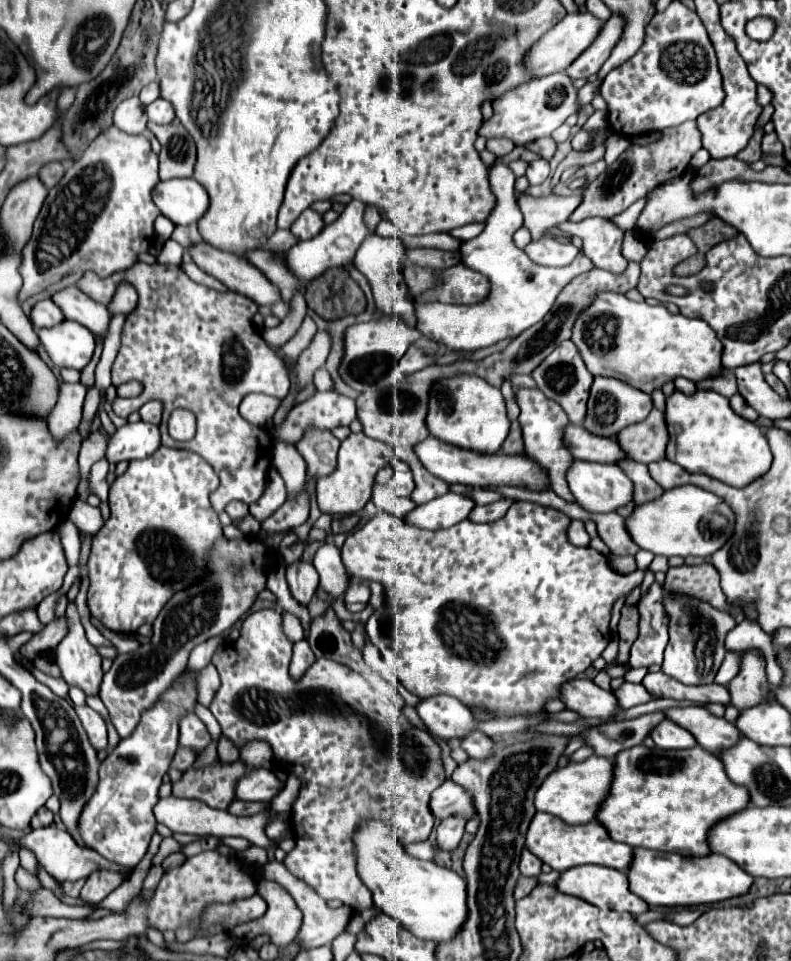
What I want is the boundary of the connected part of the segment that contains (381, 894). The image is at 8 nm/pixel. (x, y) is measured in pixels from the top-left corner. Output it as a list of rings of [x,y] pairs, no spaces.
[[[368,821],[360,833],[356,833],[356,857],[358,857],[358,869],[364,885],[372,891],[374,905],[394,917],[402,923],[404,929],[408,929],[412,935],[436,943],[446,943],[458,935],[464,921],[468,919],[468,905],[466,905],[466,881],[456,875],[450,869],[438,867],[434,861],[420,861],[414,857],[408,857],[404,853],[402,843],[394,837],[392,829],[384,825],[384,821]]]

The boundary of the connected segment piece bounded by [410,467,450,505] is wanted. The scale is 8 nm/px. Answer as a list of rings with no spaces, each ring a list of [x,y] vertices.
[[[418,467],[418,477],[414,477],[414,481],[416,481],[416,491],[412,493],[410,499],[416,501],[418,505],[428,503],[428,501],[432,501],[432,499],[436,499],[440,495],[446,495],[450,491],[448,483],[434,477],[424,467]]]

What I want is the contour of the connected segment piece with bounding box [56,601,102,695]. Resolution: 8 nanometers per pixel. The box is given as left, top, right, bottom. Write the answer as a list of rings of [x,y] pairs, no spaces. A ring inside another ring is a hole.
[[[70,601],[66,609],[68,633],[56,647],[56,663],[68,685],[78,685],[86,695],[98,693],[102,681],[102,657],[98,649],[86,639],[76,603]]]

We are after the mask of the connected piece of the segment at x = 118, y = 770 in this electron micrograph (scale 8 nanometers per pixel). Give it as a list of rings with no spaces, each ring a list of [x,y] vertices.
[[[188,673],[190,677],[184,681],[184,685],[168,689],[158,703],[144,713],[136,733],[122,739],[118,747],[104,759],[104,767],[100,767],[100,785],[80,817],[80,833],[86,845],[120,867],[134,869],[144,859],[150,837],[156,829],[152,809],[160,799],[158,791],[162,777],[168,771],[178,747],[178,719],[180,715],[192,711],[196,703],[196,673]]]

